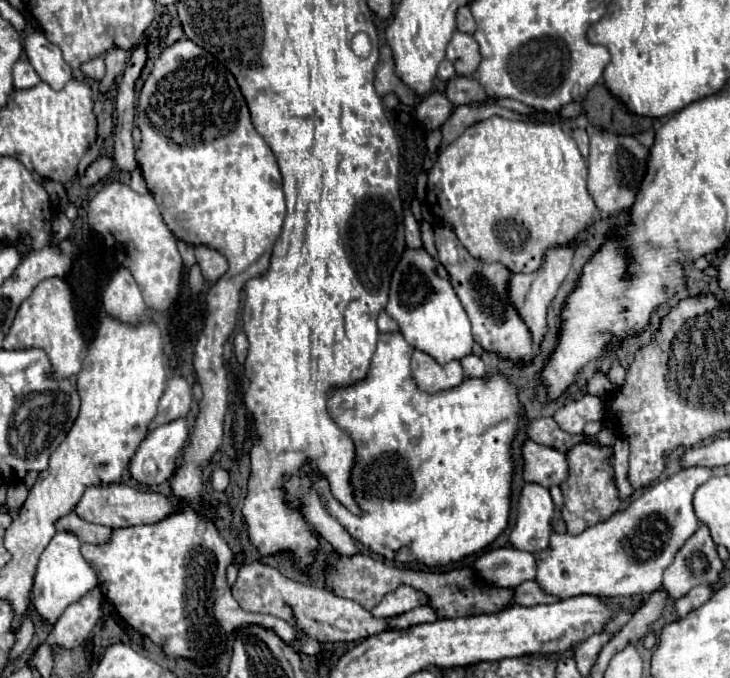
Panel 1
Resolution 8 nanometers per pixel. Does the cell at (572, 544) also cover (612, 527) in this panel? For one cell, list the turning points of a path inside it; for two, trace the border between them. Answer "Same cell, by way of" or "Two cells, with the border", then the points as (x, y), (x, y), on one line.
Same cell, by way of (592, 534)

